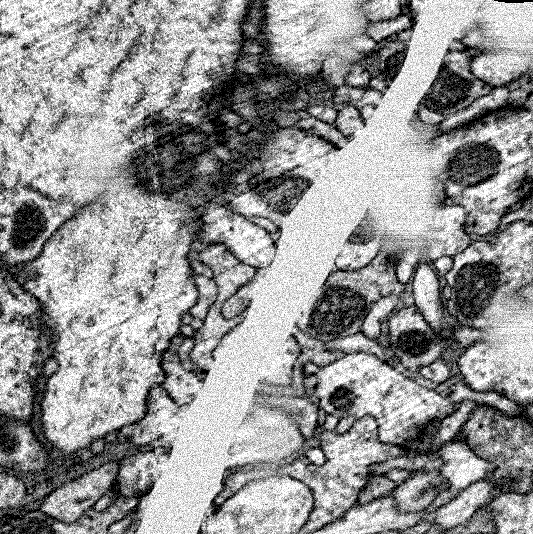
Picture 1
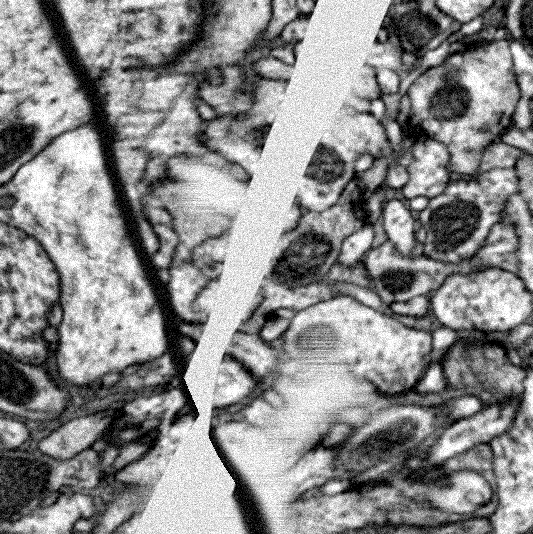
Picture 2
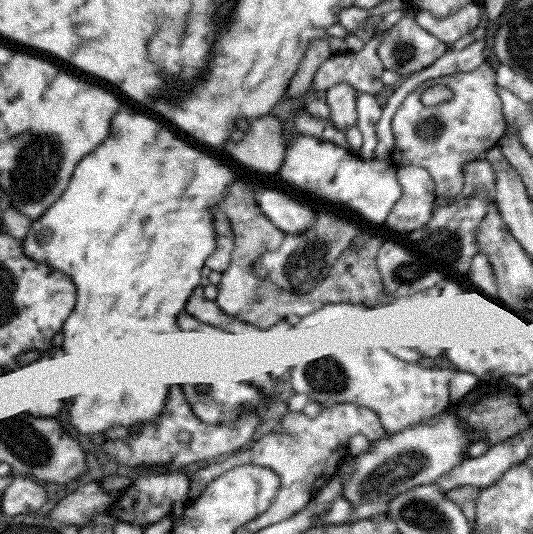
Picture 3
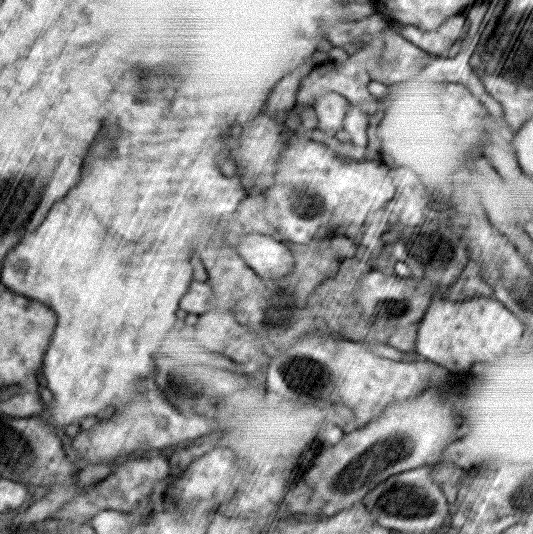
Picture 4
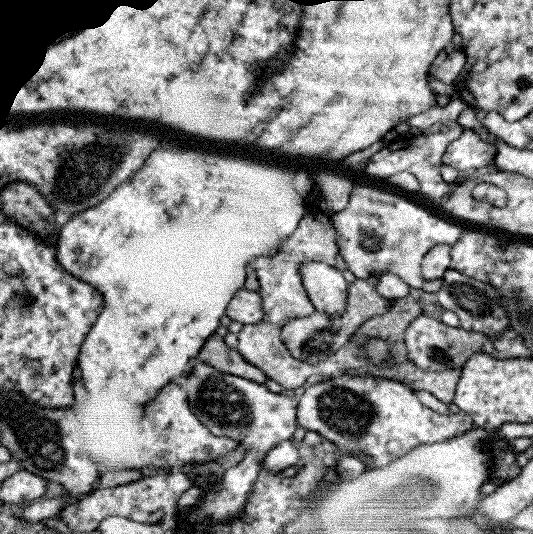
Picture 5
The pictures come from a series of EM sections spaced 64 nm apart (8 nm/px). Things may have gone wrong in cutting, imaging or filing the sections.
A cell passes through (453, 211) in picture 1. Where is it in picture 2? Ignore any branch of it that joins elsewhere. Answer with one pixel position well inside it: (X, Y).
(428, 175)

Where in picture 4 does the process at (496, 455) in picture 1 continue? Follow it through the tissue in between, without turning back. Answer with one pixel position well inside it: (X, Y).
(468, 394)

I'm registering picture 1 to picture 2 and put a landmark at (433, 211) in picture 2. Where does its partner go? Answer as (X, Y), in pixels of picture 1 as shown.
(458, 271)

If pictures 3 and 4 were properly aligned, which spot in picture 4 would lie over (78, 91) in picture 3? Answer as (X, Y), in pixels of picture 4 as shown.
(51, 147)

